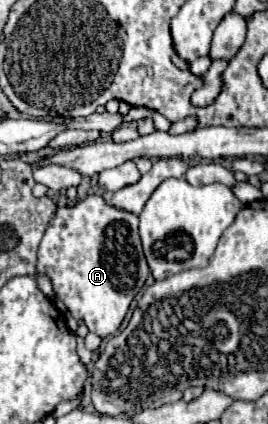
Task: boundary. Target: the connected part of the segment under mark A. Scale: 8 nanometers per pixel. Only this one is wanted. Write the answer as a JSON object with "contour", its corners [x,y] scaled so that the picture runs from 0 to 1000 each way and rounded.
{"contour":[[[328,460],[313,474],[269,488],[216,488],[187,535],[157,559],[134,634],[142,644],[179,644],[209,700],[246,719],[246,729],[269,738],[276,752],[313,757],[321,771],[373,795],[425,790],[485,724],[485,710],[560,649],[515,554],[515,512],[478,498],[425,493],[366,460]]]}

